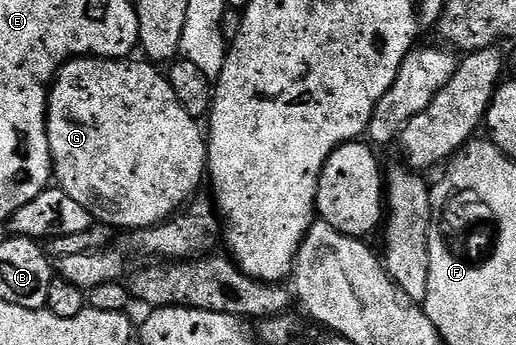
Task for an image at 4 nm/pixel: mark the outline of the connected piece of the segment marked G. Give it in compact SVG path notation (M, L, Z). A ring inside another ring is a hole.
M76 57L73 61L66 62L59 69L58 76L54 78L48 89L46 130L48 131L52 177L57 188L64 190L68 195L72 195L72 199L76 199L76 203L80 203L80 207L84 207L92 214L95 222L109 225L115 230L141 231L151 229L153 225L161 225L163 221L169 221L201 190L198 188L204 185L208 177L208 162L206 160L208 137L203 126L202 129L198 126L201 125L199 118L188 115L188 111L184 111L184 107L180 107L180 99L176 99L176 91L172 91L169 76L165 72L157 73L154 70L157 68L149 60L134 60L111 59L109 57Z

